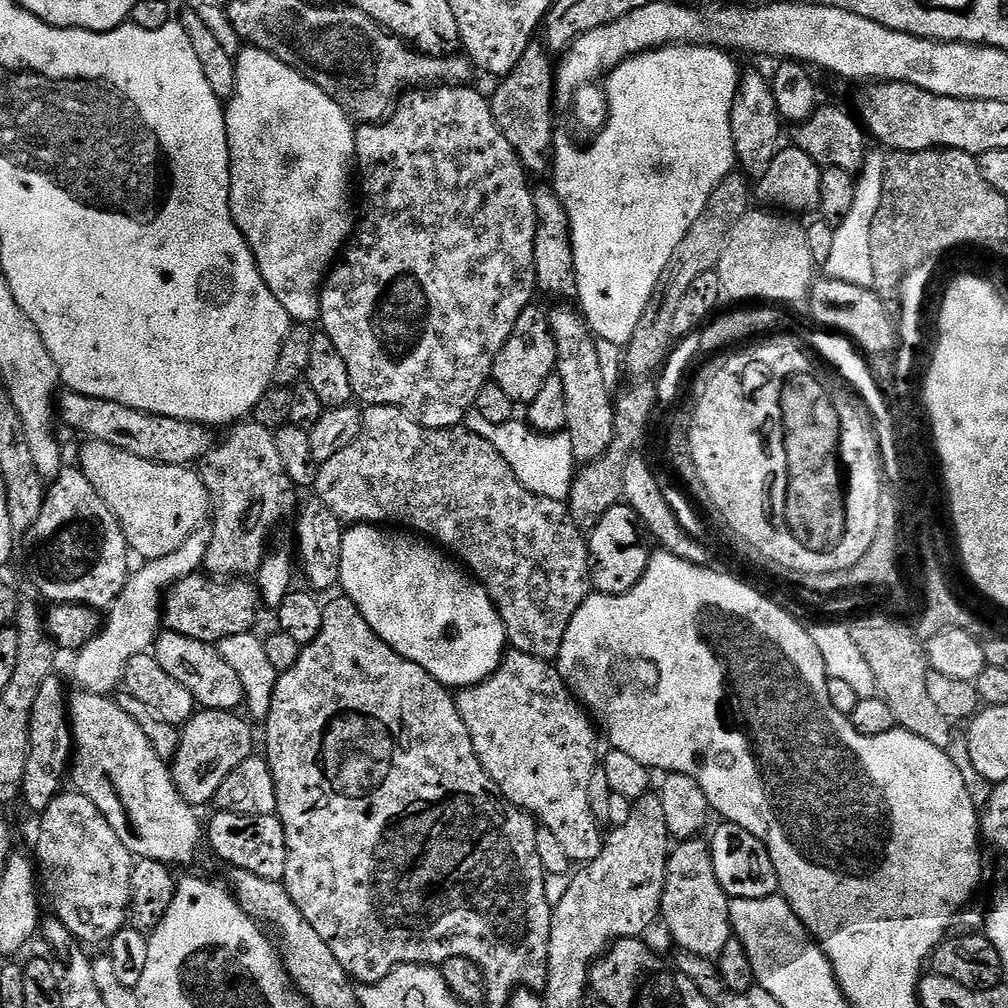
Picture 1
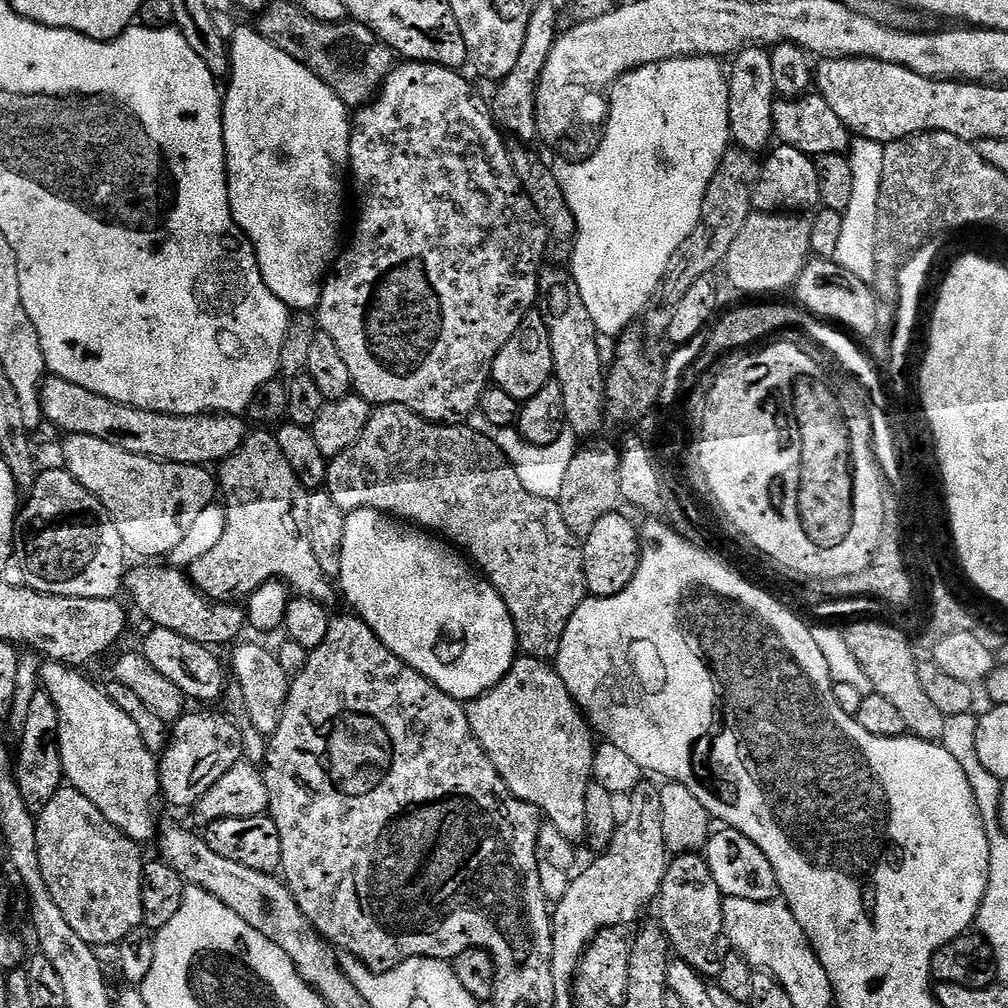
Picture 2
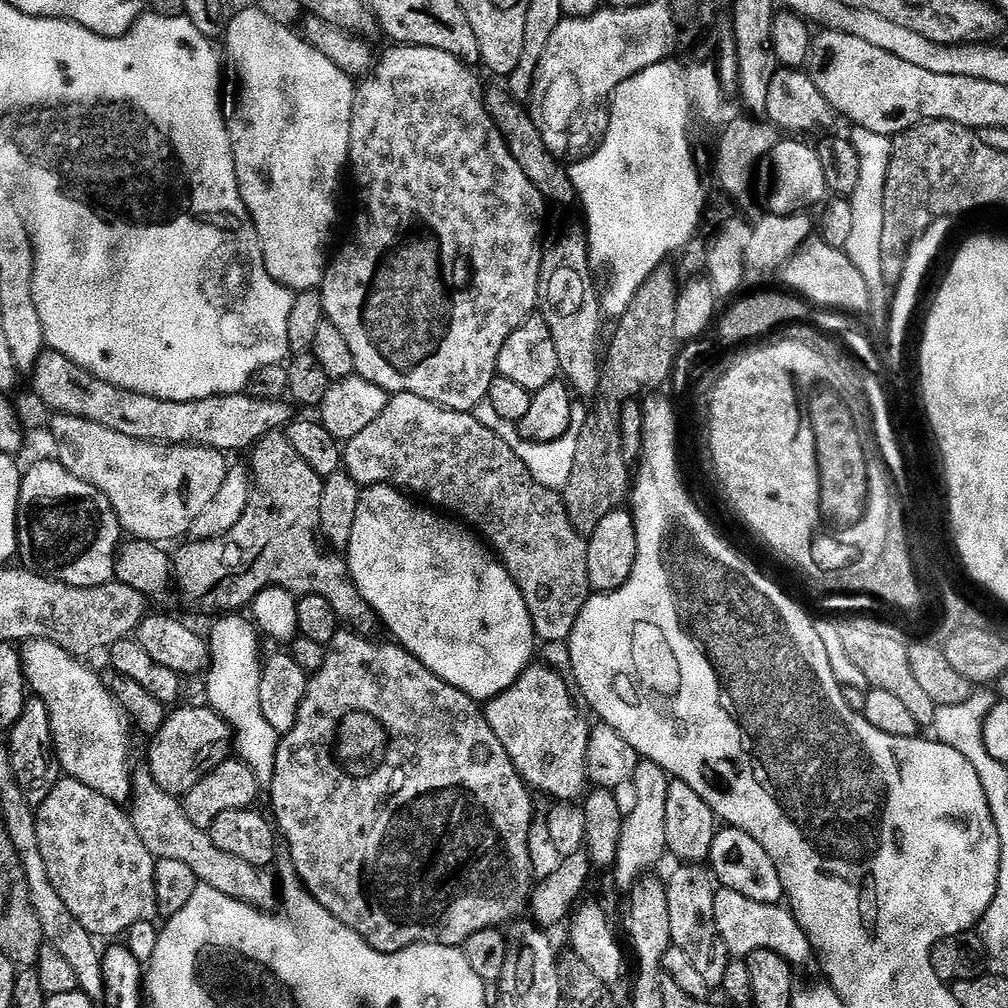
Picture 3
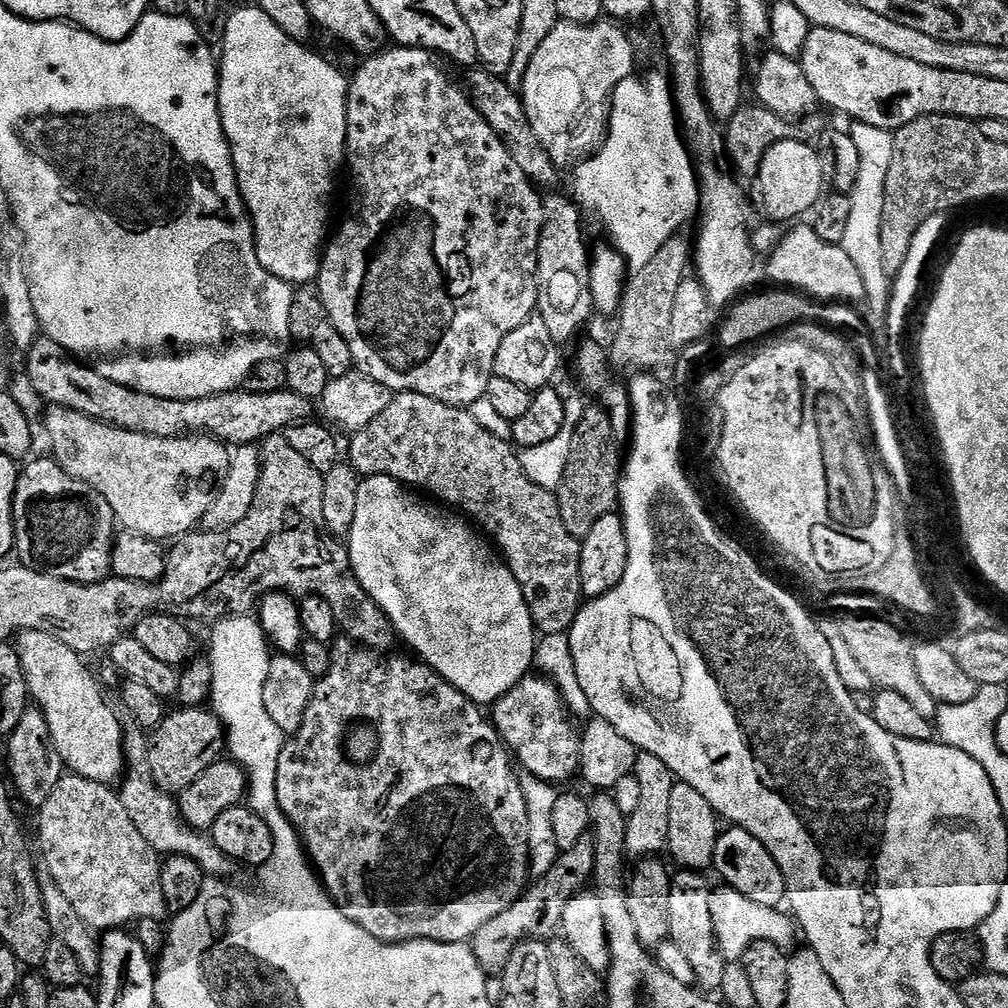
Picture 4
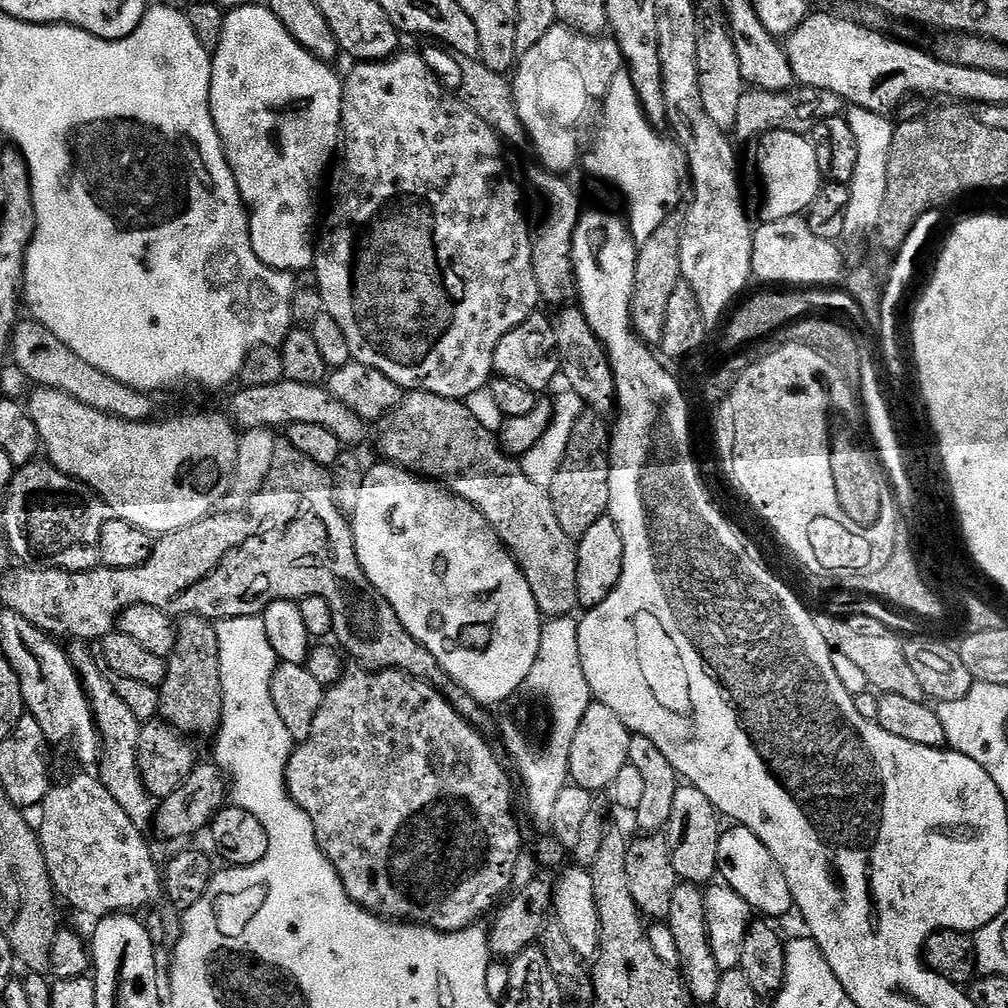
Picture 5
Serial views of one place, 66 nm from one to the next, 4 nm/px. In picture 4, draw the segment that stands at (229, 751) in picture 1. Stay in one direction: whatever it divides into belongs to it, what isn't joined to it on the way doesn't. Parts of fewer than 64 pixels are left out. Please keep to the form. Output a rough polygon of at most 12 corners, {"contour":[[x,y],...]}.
{"contour":[[204,706],[169,711],[148,741],[163,792],[179,794],[226,748]]}

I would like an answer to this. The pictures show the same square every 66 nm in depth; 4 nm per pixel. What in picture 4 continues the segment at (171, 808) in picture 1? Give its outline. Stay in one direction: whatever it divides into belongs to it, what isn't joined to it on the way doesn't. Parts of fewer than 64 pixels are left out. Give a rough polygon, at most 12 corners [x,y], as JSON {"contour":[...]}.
{"contour":[[16,633],[61,765],[115,785],[125,729],[81,653]]}

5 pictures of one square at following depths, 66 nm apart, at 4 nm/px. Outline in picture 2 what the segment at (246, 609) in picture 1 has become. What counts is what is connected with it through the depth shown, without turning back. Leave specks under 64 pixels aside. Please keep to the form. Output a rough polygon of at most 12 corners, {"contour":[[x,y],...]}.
{"contour":[[129,567],[149,625],[205,646],[246,628],[236,602],[208,599],[179,567]]}

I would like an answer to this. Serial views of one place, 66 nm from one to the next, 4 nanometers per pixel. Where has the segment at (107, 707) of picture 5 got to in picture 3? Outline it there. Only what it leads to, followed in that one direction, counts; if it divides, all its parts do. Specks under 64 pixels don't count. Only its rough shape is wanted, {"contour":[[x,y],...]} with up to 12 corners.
{"contour":[[141,767],[130,815],[157,860],[203,887],[268,910],[278,888],[218,850],[183,803]]}

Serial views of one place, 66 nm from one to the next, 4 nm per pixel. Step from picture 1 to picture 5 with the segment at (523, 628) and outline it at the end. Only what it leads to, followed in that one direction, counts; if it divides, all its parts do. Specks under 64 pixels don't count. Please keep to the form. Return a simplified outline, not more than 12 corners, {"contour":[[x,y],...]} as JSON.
{"contour":[[409,391],[381,461],[472,504],[541,617],[577,611],[573,537],[461,401]]}

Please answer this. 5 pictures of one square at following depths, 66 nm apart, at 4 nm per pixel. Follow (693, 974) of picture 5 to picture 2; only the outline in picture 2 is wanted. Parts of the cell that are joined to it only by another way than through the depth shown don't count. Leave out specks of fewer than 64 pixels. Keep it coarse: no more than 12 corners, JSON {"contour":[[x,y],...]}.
{"contour":[[677,855],[658,897],[671,951],[705,978],[730,955],[703,855]]}

